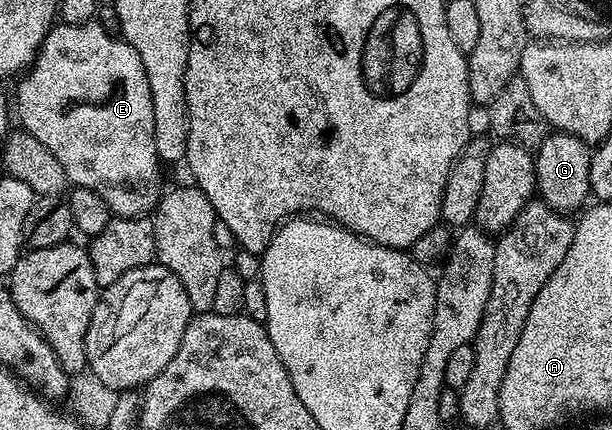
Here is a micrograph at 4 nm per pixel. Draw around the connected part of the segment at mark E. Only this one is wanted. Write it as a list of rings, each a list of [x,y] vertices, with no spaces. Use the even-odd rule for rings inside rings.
[[[51,24],[37,57],[30,64],[30,68],[21,74],[20,80],[22,82],[18,85],[16,117],[17,120],[18,117],[22,120],[21,128],[25,132],[31,133],[36,139],[40,139],[40,143],[44,143],[44,147],[48,147],[48,151],[52,151],[52,155],[56,155],[60,167],[64,167],[67,182],[71,186],[79,185],[80,187],[88,187],[88,191],[96,191],[96,195],[100,195],[100,199],[104,199],[104,203],[108,203],[111,214],[120,217],[141,217],[149,214],[154,206],[158,204],[160,196],[158,184],[162,181],[161,175],[158,174],[160,162],[156,151],[156,135],[154,134],[154,120],[152,119],[152,91],[148,87],[148,75],[144,71],[144,63],[140,63],[138,52],[128,42],[123,41],[121,36],[114,34],[113,37],[104,26],[98,24]]]

